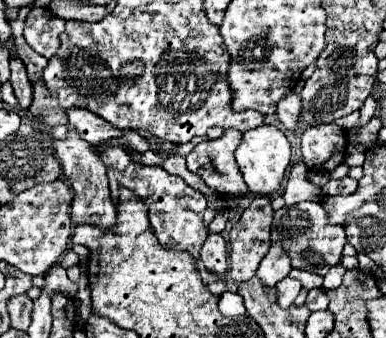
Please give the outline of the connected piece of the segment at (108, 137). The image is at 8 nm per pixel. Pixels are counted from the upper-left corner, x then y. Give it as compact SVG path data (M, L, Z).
M71 107L67 109L68 123L60 128L48 128L41 119L37 119L37 127L47 131L54 137L62 139L66 136L70 129L77 129L79 135L93 143L93 145L105 145L113 139L119 139L123 135L121 129L115 129L113 125L109 125L107 121L103 121L101 117L97 117L95 113L91 113L89 109L81 109L81 107Z

